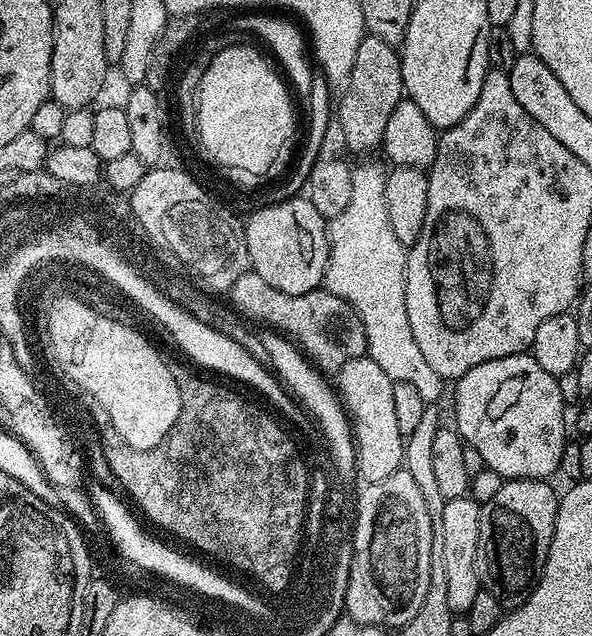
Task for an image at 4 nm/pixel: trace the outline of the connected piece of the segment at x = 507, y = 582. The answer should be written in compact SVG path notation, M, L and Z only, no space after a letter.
M515 478L502 481L497 495L492 500L481 503L479 516L479 548L477 549L477 575L481 589L491 592L502 607L521 606L529 598L529 593L537 587L537 581L549 559L551 536L555 532L558 491L549 487L548 481L539 478Z

